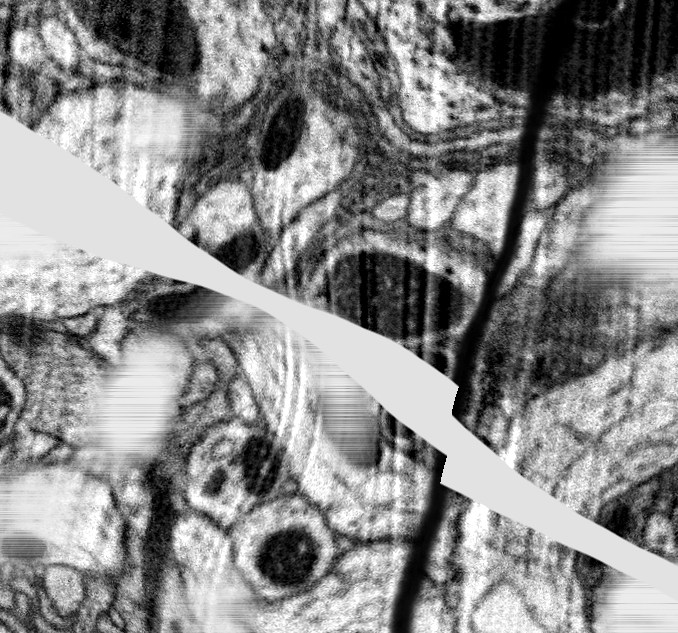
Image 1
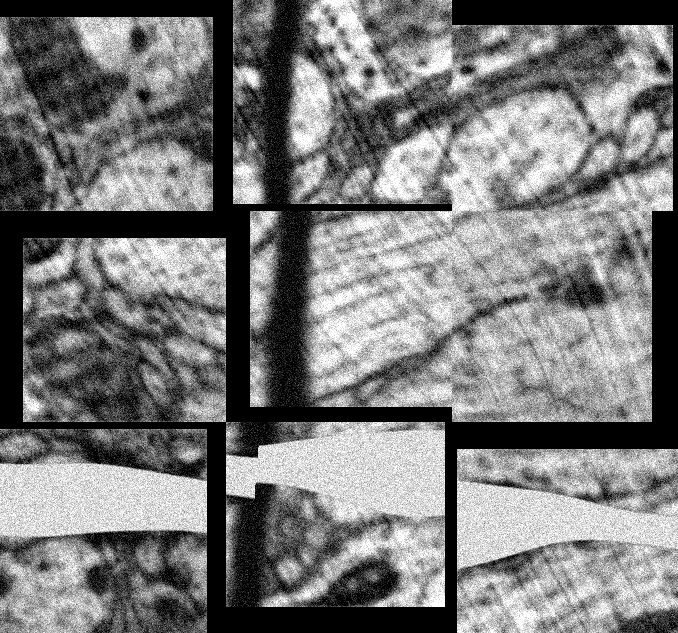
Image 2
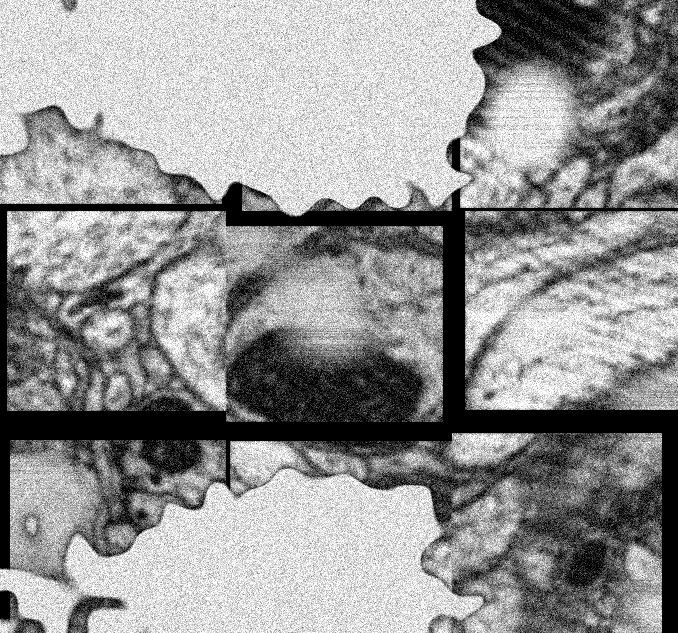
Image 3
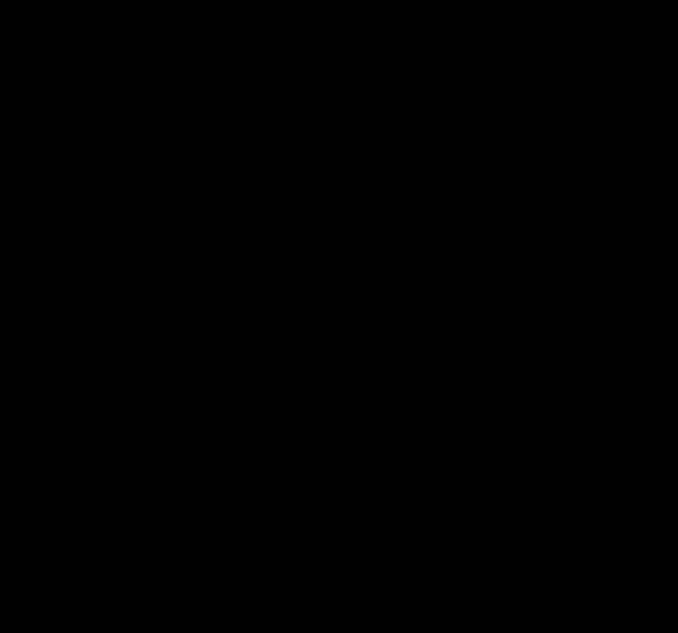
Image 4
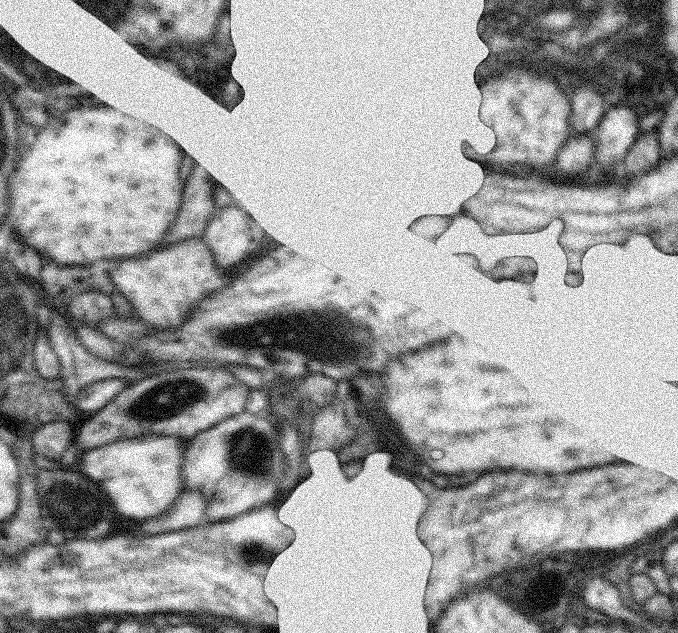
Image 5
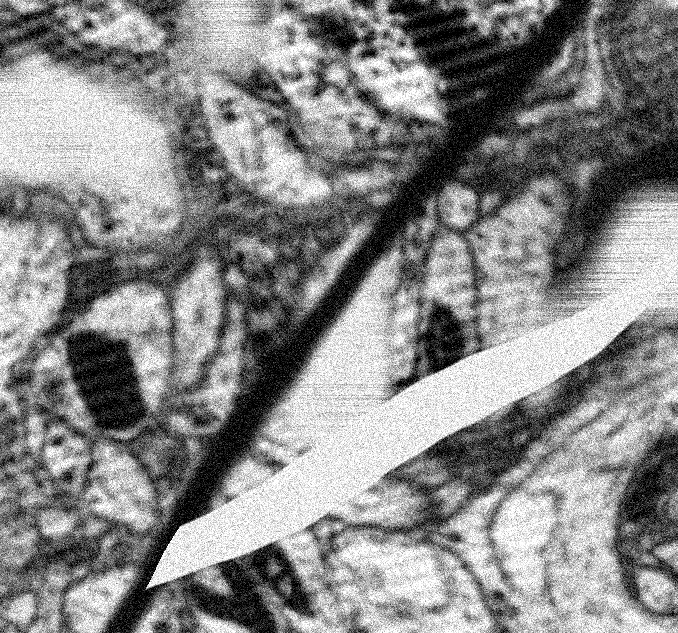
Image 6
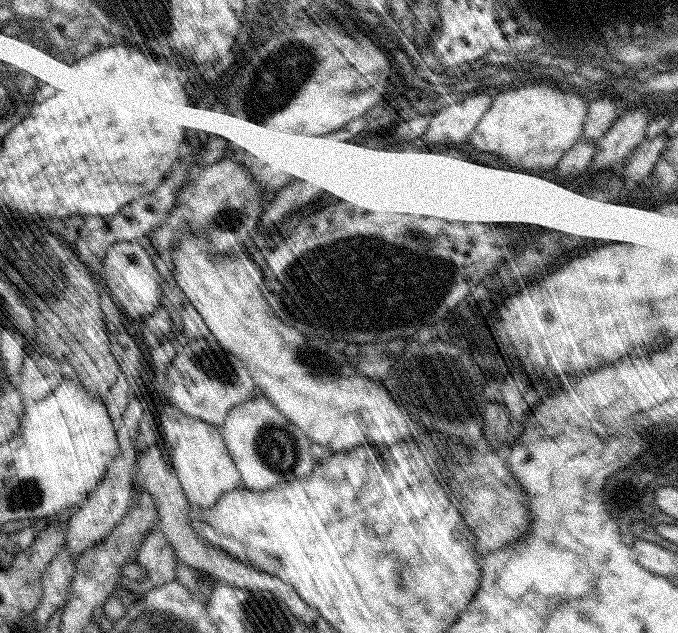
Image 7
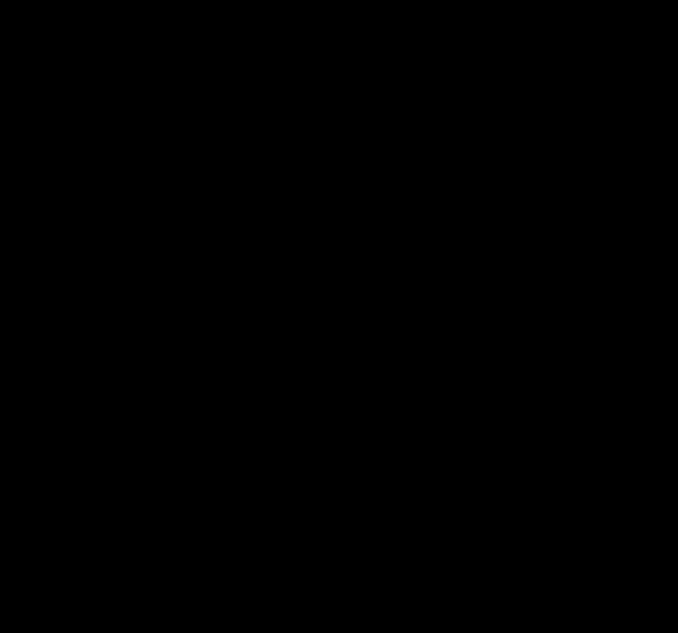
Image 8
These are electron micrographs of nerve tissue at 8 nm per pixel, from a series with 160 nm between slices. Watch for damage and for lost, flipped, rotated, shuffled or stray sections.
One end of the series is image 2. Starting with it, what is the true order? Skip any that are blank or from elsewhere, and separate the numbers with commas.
2, 5, 3, 7, 1, 6

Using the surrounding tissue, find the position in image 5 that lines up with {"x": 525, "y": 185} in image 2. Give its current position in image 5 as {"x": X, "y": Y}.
{"x": 525, "y": 138}

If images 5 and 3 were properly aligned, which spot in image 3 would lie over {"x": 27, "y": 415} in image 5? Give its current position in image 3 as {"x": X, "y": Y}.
{"x": 57, "y": 447}

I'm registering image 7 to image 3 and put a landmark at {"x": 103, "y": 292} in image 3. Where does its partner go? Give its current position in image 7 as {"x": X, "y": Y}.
{"x": 114, "y": 211}

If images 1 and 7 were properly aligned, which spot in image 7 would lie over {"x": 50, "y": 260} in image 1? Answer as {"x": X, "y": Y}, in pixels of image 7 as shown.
{"x": 61, "y": 159}

